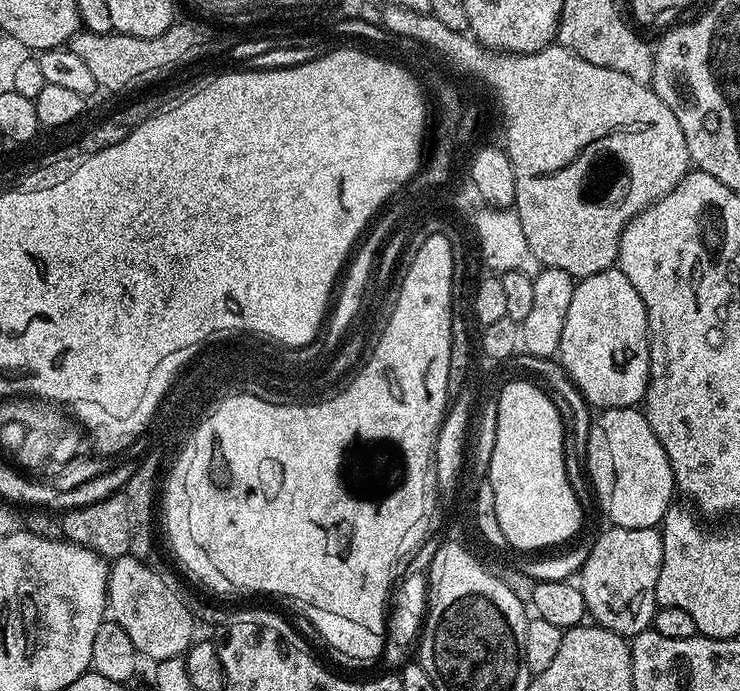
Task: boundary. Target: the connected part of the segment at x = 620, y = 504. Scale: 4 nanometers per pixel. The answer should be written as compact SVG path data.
M636 406L604 410L593 419L588 435L586 475L595 499L598 504L600 500L605 514L608 515L607 523L617 528L656 528L674 503L672 492L674 496L677 491L676 479L666 458L666 450L662 442L658 442L654 430L650 430L650 422L643 411Z

